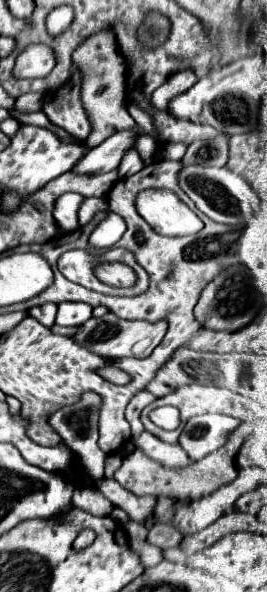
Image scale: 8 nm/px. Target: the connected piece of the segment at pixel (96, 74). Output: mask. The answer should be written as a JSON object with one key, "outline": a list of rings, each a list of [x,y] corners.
{"outline":[[[108,30],[96,32],[88,40],[84,40],[80,48],[72,52],[72,60],[84,72],[82,104],[86,104],[86,110],[90,112],[90,120],[94,120],[94,132],[88,136],[86,148],[92,150],[114,132],[136,126],[134,118],[128,114],[128,102],[126,102],[126,62],[124,56],[118,52],[112,32]]]}

